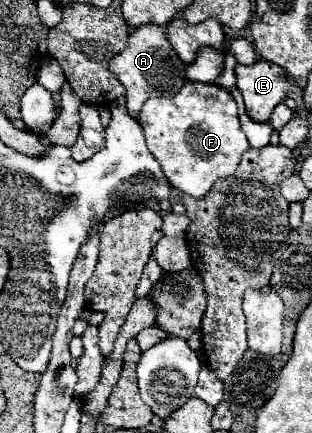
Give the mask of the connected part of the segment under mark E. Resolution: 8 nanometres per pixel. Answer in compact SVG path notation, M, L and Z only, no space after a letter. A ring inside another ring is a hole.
M260 60L252 66L236 66L236 88L246 102L246 114L254 122L268 122L274 106L286 100L290 82L286 72L272 62Z

